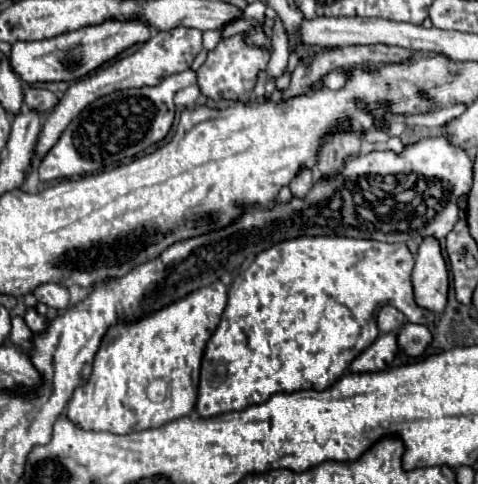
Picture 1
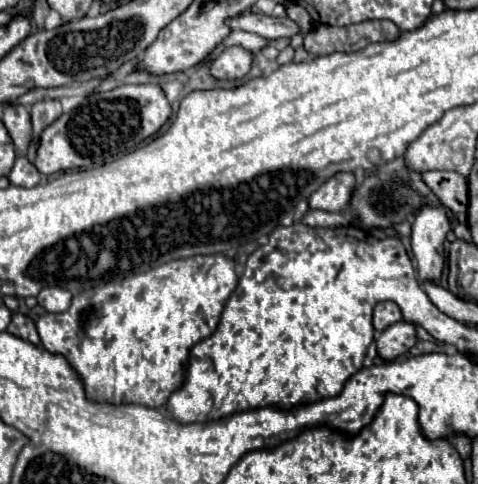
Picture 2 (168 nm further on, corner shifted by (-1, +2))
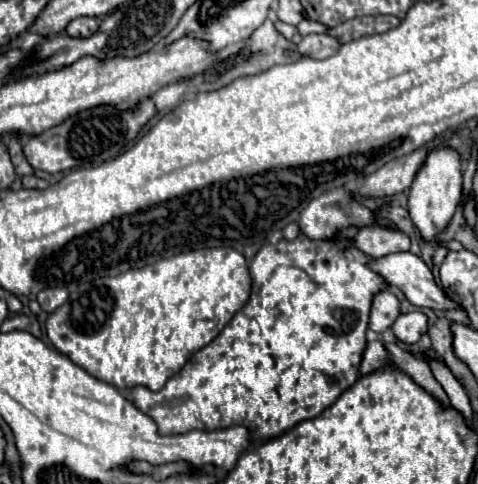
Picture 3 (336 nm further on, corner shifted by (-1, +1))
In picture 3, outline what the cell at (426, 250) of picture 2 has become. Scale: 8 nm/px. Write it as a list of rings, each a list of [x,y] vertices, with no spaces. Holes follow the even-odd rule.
[[[436,148],[420,168],[408,194],[410,220],[418,228],[422,240],[436,240],[450,224],[454,210],[462,196],[462,164],[458,152],[452,148]]]

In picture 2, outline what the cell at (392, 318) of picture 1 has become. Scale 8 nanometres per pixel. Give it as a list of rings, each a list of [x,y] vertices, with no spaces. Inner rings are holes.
[[[380,301],[374,307],[374,329],[376,331],[384,331],[388,325],[392,325],[400,319],[402,319],[400,307],[394,301]]]

